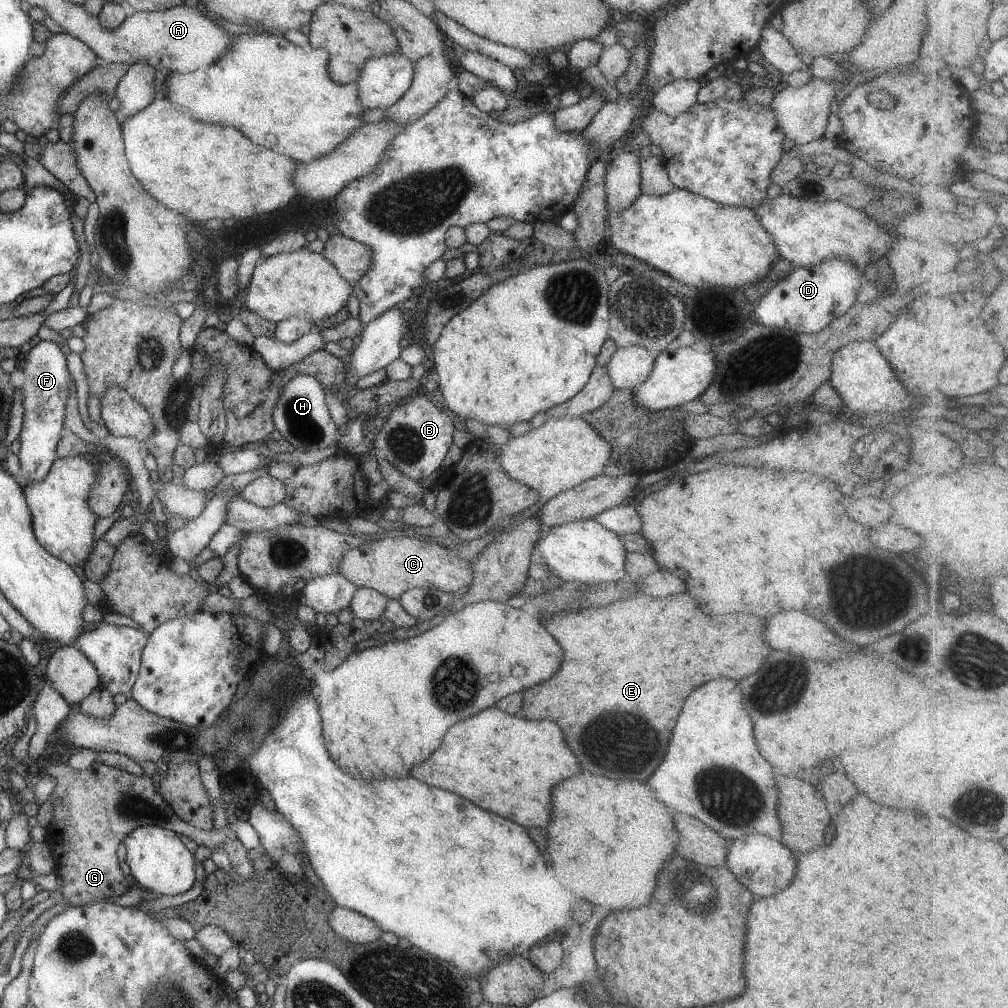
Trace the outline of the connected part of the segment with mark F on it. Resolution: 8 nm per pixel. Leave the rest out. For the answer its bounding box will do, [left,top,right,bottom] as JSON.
[17,340,70,485]

